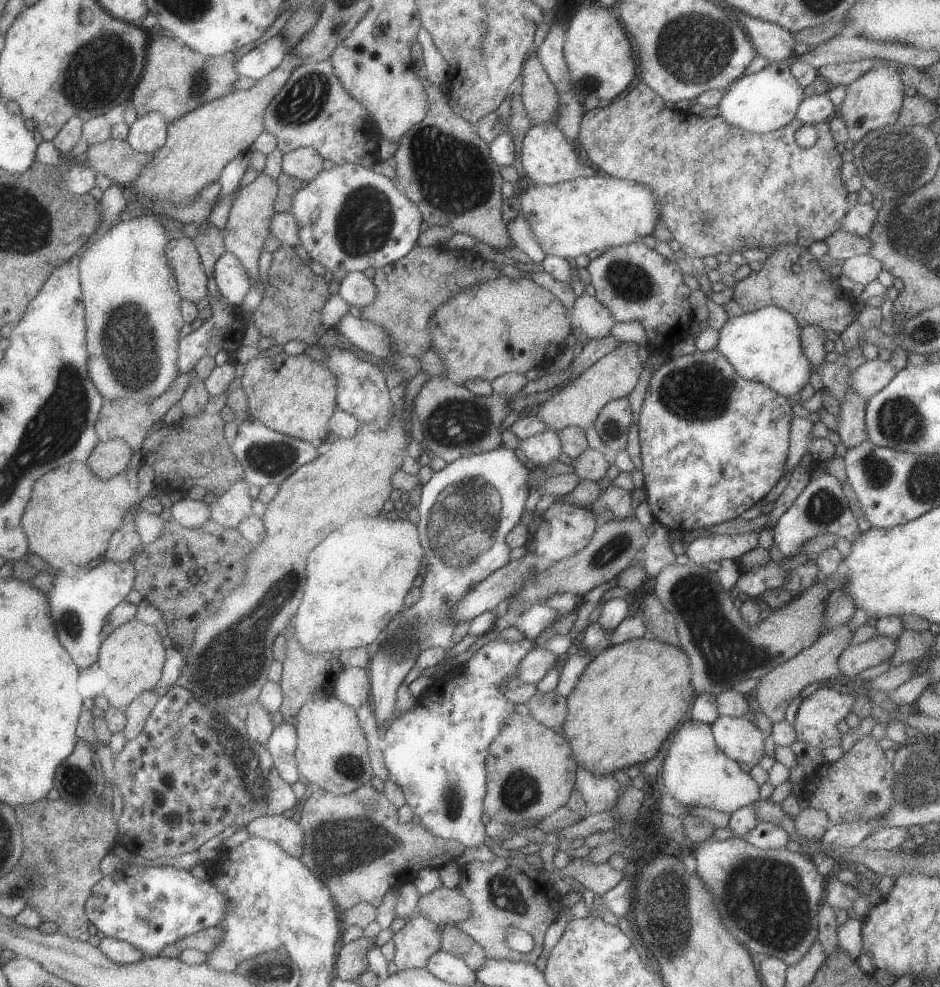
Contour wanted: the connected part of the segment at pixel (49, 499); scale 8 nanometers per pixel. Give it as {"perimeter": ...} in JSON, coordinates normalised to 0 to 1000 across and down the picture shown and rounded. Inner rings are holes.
{"perimeter":[[[72,468],[49,478],[35,490],[27,519],[22,522],[21,532],[29,545],[30,559],[41,563],[55,579],[74,579],[81,573],[98,571],[107,565],[115,547],[126,533],[131,531],[133,521],[139,513],[150,509],[145,489],[137,488],[132,479],[122,480],[114,486],[107,486],[95,476],[88,468]]]}

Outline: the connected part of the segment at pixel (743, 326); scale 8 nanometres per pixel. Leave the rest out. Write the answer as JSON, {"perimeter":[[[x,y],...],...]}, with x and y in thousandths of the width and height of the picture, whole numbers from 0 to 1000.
{"perimeter":[[[813,311],[782,322],[774,322],[764,334],[762,357],[788,383],[809,388],[826,399],[848,404],[851,394],[860,387],[863,371],[853,359],[851,331],[839,316],[826,311]]]}

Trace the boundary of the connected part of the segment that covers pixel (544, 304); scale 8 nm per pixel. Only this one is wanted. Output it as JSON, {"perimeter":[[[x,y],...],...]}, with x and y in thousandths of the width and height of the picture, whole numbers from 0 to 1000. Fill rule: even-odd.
{"perimeter":[[[531,280],[519,285],[509,285],[503,291],[495,292],[476,302],[471,308],[463,312],[453,334],[456,334],[457,353],[467,360],[470,368],[471,381],[486,387],[487,390],[504,384],[522,388],[535,378],[556,379],[580,367],[582,363],[588,363],[588,353],[595,353],[599,342],[607,339],[605,316],[593,302],[566,286],[562,280]]]}

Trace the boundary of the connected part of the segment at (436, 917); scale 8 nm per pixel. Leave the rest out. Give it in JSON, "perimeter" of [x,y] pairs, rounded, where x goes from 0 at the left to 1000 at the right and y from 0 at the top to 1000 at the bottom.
{"perimeter":[[[467,899],[452,908],[446,907],[441,924],[465,938],[488,936],[499,930],[501,916],[488,902]]]}

